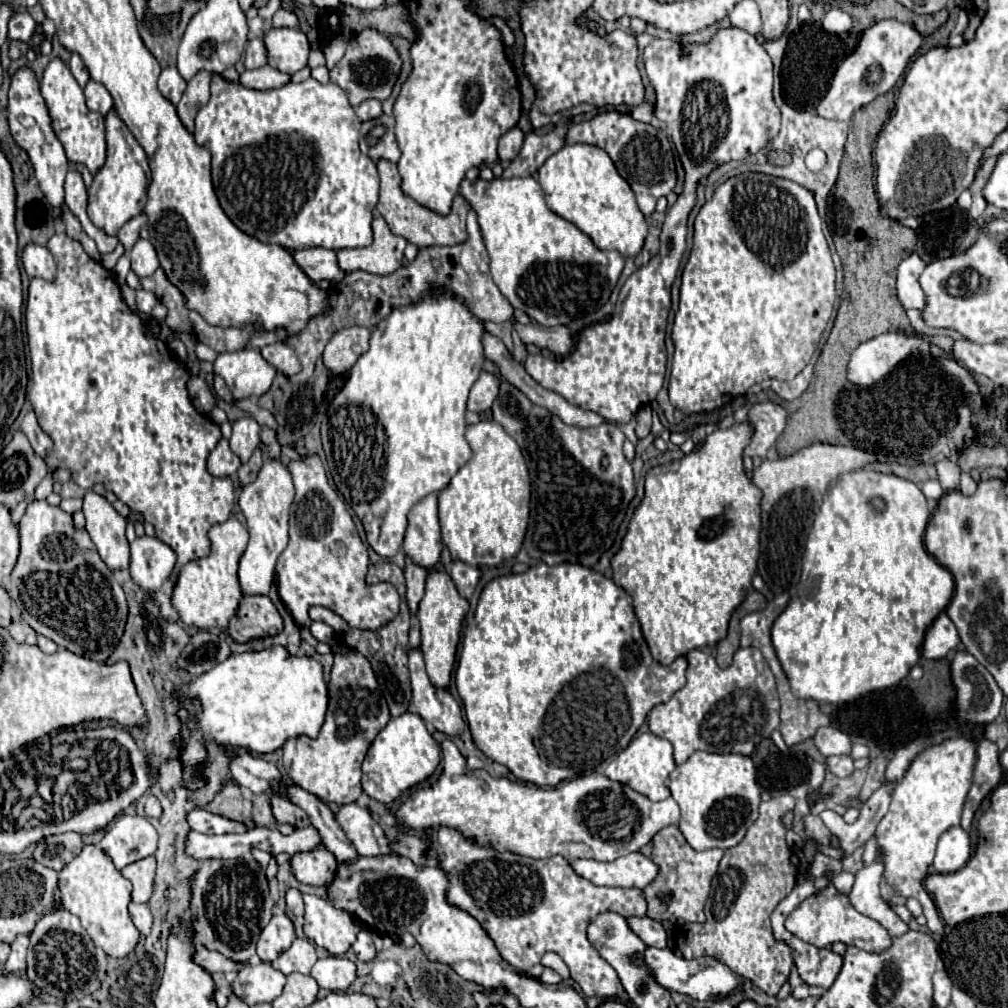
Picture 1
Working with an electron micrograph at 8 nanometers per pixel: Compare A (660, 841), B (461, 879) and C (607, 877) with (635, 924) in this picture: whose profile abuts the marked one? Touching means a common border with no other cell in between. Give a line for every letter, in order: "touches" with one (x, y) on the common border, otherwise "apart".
A: touches (653, 919)
B: touches (635, 916)
C: apart

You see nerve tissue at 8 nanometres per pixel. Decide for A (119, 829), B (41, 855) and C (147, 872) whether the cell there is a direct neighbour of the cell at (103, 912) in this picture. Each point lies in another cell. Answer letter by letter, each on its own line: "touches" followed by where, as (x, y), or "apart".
A: touches (108, 857)
B: touches (72, 858)
C: touches (130, 881)

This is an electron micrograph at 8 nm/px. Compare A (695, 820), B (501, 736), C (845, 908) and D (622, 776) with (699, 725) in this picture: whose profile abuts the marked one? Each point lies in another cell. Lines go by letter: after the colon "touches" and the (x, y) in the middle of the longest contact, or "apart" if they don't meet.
A: touches (713, 752)
B: touches (673, 693)
C: apart
D: touches (667, 740)

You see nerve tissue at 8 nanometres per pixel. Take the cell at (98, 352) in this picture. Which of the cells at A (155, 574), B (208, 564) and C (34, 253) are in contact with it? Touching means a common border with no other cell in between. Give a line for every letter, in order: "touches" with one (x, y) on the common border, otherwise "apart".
A: touches (173, 550)
B: touches (207, 553)
C: touches (55, 264)

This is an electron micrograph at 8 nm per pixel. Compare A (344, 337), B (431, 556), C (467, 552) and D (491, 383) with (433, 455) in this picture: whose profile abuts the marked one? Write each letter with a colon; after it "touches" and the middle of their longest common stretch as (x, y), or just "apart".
A: touches (361, 355)
B: touches (409, 513)
C: touches (463, 463)
D: touches (469, 390)

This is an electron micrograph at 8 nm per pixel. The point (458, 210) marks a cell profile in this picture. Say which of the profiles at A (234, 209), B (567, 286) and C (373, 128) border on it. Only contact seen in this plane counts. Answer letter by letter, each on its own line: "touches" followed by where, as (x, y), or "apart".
A: touches (378, 186)
B: touches (465, 199)
C: touches (387, 160)

